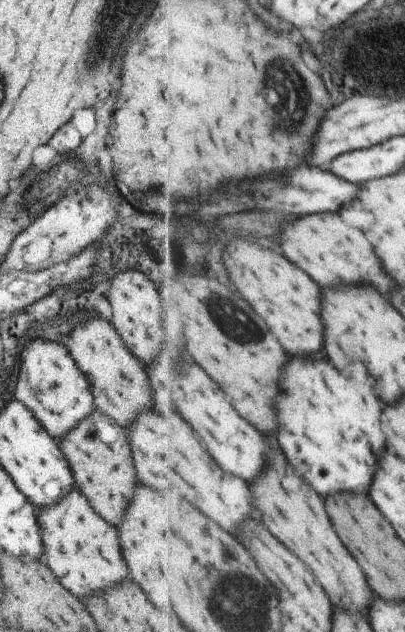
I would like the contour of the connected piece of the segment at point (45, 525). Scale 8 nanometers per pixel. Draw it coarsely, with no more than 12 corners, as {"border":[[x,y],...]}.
{"border":[[75,486],[35,509],[41,560],[73,596],[125,578],[115,528]]}

